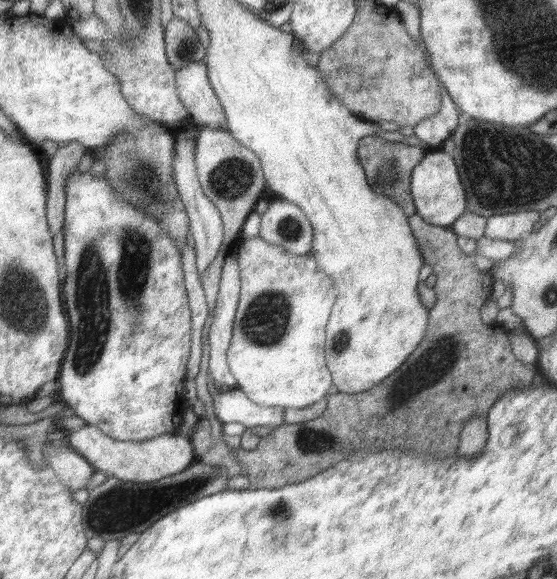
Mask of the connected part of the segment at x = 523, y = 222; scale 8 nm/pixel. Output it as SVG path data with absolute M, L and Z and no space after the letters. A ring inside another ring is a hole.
M531 210L493 215L487 219L484 235L491 239L517 241L529 237L539 221L540 213Z

